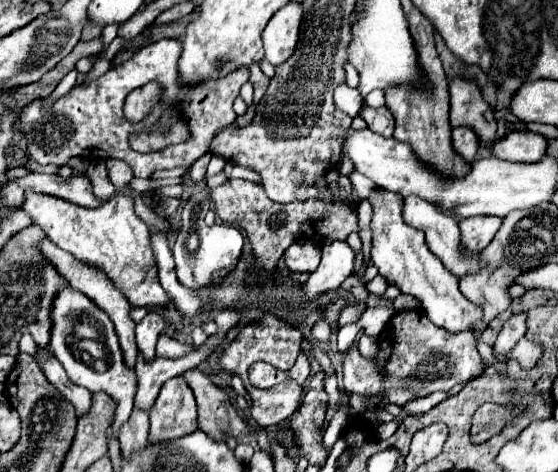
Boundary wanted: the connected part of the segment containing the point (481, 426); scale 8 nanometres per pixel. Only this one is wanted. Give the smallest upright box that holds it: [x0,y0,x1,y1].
[471,403,513,443]

